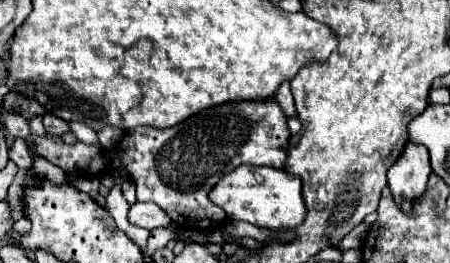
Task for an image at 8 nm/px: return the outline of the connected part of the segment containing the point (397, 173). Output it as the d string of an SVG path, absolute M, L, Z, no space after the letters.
M409 141L403 153L399 155L399 161L395 161L395 165L391 165L389 169L389 189L397 205L405 213L411 213L415 197L423 195L429 175L431 165L427 149L423 149L423 145L415 145Z

